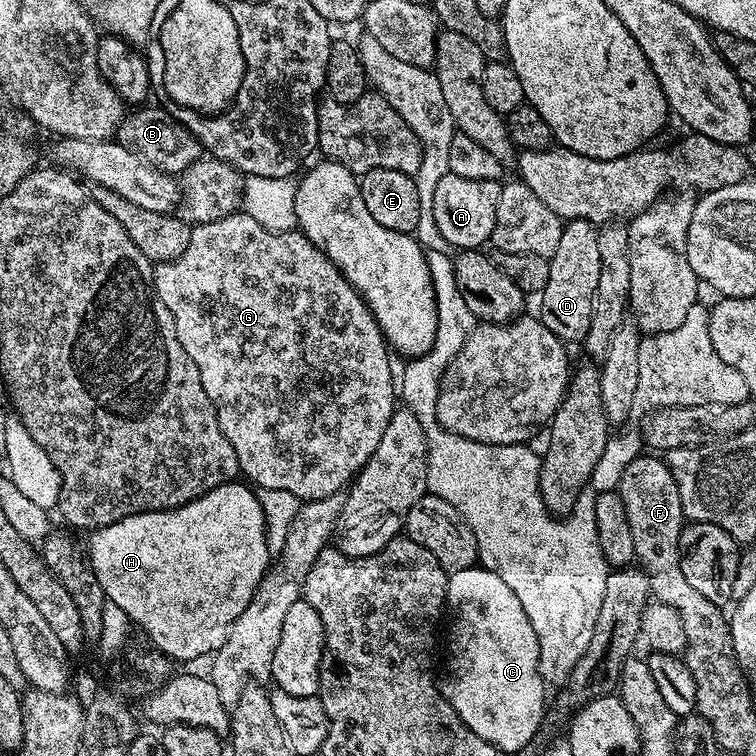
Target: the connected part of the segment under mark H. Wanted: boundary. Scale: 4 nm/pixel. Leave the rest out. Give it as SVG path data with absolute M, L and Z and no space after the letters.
M240 483L223 484L177 508L167 508L157 512L143 512L142 514L134 514L130 518L122 518L110 526L102 526L95 529L89 535L92 537L87 537L88 557L92 563L94 574L104 591L105 601L111 607L113 604L120 611L117 613L127 617L135 627L137 624L152 639L154 644L152 646L167 657L169 661L171 661L170 659L196 660L199 656L208 658L216 653L226 642L226 638L230 634L230 626L234 626L234 622L240 617L242 610L246 610L246 606L250 606L250 598L254 598L254 590L258 590L262 578L268 573L270 553L267 546L267 520L263 516L262 506L259 504L257 493L247 483L244 483L245 485Z

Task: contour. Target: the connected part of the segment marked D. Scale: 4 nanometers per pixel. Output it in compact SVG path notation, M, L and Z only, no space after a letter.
M589 220L567 221L562 230L562 239L558 241L558 250L548 260L550 266L550 278L546 278L546 286L539 293L540 312L538 319L551 330L558 339L565 342L583 342L590 330L591 310L593 309L594 290L597 289L601 259L598 256L599 231L597 225L591 224Z

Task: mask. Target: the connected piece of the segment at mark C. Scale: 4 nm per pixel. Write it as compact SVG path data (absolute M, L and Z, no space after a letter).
M479 566L449 575L446 608L450 616L452 612L452 625L448 628L448 673L439 681L440 692L478 738L498 746L505 754L519 754L537 739L536 731L540 732L545 723L546 685L538 670L538 634L534 634L534 626L530 626L514 590L498 574Z

